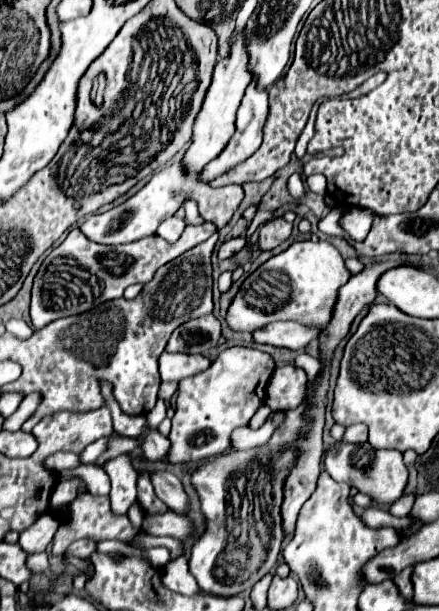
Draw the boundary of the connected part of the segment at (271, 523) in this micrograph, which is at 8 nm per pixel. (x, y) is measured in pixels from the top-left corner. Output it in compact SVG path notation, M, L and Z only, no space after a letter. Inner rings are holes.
M305 403L297 409L287 411L285 423L275 431L271 441L259 449L251 451L235 451L227 455L219 455L215 461L201 465L191 481L197 487L201 497L201 509L207 517L205 533L195 541L189 557L189 571L197 579L201 591L209 595L237 595L249 591L261 577L265 577L277 561L283 529L279 507L283 501L283 481L289 475L295 463L295 437L305 427L305 419L301 419ZM249 499L257 499L259 505L273 507L271 517L263 517L263 531L269 529L269 541L263 541L259 533L249 525ZM265 499L265 503L261 503Z

